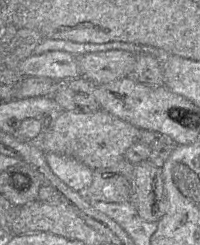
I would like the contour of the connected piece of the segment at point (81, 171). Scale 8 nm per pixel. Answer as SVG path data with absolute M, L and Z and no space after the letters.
M46 153L51 171L68 187L84 192L93 182L93 170L81 161L55 153Z

